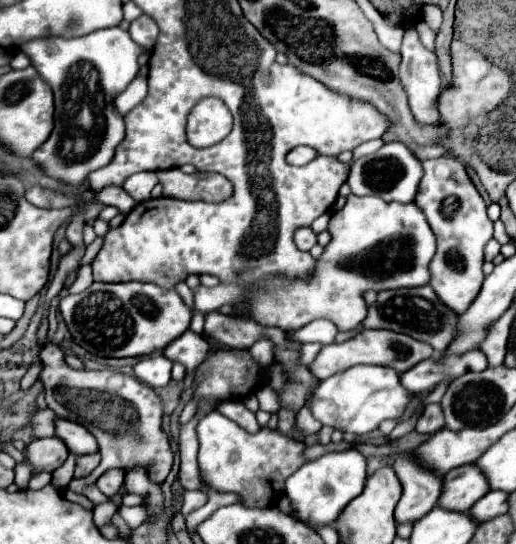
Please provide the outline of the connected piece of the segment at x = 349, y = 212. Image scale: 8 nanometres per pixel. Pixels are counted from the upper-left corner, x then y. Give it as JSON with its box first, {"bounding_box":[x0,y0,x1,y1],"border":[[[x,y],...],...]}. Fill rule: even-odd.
{"bounding_box":[176,194,436,332],"border":[[[350,194],[346,198],[344,208],[332,214],[328,232],[332,240],[324,248],[322,256],[316,260],[312,274],[302,280],[290,282],[290,278],[286,276],[266,276],[266,280],[262,280],[262,288],[242,288],[242,284],[218,284],[216,288],[200,286],[194,292],[194,301],[192,290],[185,282],[180,282],[176,286],[176,291],[187,305],[196,306],[198,312],[218,310],[224,304],[242,304],[258,324],[276,326],[276,328],[282,328],[284,332],[298,330],[318,318],[332,320],[338,326],[338,330],[352,330],[366,318],[366,312],[368,312],[368,306],[364,302],[364,292],[414,288],[414,286],[424,286],[430,280],[428,262],[432,260],[436,252],[436,240],[434,240],[430,224],[426,224],[426,216],[422,216],[422,210],[414,202],[398,204],[398,202],[384,202],[378,196]]]}

